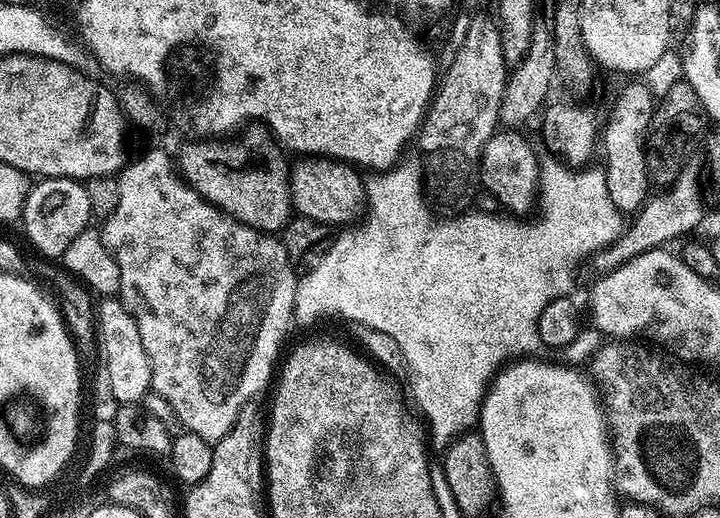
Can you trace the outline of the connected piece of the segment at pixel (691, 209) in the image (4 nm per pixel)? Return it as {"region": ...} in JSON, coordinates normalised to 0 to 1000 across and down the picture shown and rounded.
{"region":[[[958,305],[950,317],[938,351],[924,369],[926,373],[911,382],[904,380],[896,392],[882,415],[879,432],[876,427],[865,454],[849,477],[840,481],[839,498],[844,510],[843,515],[856,517],[892,486],[929,473],[931,465],[961,446],[974,429],[978,417],[978,386],[972,351],[975,324],[978,326],[975,313],[972,317],[967,305]]]}

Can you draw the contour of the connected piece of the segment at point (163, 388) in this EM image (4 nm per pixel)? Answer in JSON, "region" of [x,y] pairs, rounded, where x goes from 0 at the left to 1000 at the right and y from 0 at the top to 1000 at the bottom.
{"region":[[[217,286],[201,301],[194,301],[189,311],[174,315],[164,334],[164,398],[158,413],[153,413],[139,440],[139,458],[153,483],[158,506],[164,506],[167,531],[165,577],[182,600],[186,622],[192,622],[192,645],[197,645],[197,668],[203,668],[203,683],[208,691],[211,716],[210,755],[225,761],[236,784],[242,784],[242,799],[247,799],[251,828],[275,838],[275,846],[286,846],[299,853],[313,842],[322,828],[333,786],[346,778],[367,747],[376,743],[381,720],[390,693],[389,670],[394,664],[394,647],[400,631],[407,631],[408,568],[414,539],[413,519],[407,517],[403,498],[394,481],[393,461],[371,448],[361,448],[356,440],[331,429],[322,417],[315,417],[296,394],[288,394],[260,351],[247,338],[242,322],[242,309],[232,301],[225,288]]]}

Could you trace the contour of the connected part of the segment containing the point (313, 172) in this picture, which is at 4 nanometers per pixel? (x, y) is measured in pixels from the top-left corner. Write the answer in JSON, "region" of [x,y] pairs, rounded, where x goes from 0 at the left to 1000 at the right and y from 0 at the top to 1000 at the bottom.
{"region":[[[429,301],[413,309],[417,311],[411,326],[407,322],[403,332],[407,403],[415,415],[436,421],[449,432],[488,434],[501,415],[508,394],[508,355],[503,340],[500,347],[501,334],[488,317],[458,309],[454,301]]]}

